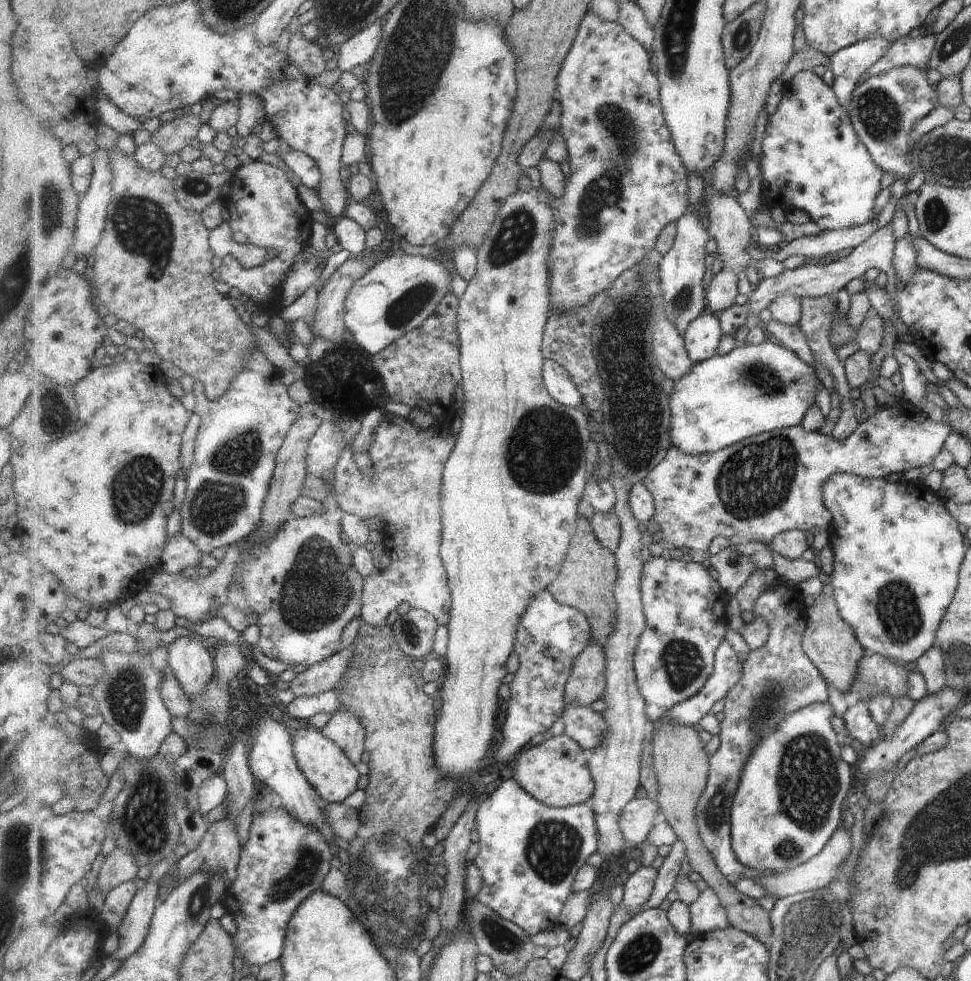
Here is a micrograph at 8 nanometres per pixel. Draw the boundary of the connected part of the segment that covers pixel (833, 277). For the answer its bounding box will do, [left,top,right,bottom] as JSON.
[718,224,895,336]

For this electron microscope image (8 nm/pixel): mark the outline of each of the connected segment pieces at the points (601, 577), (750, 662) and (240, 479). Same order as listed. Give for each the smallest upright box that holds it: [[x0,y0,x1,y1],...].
[[547,517,618,648],[696,579,828,885],[180,347,301,553]]

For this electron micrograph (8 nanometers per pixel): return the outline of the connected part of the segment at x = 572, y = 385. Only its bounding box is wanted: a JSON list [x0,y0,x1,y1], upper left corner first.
[544,359,584,408]

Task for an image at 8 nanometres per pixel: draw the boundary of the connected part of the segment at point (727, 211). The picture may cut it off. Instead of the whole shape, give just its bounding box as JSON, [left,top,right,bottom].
[708,193,757,272]

